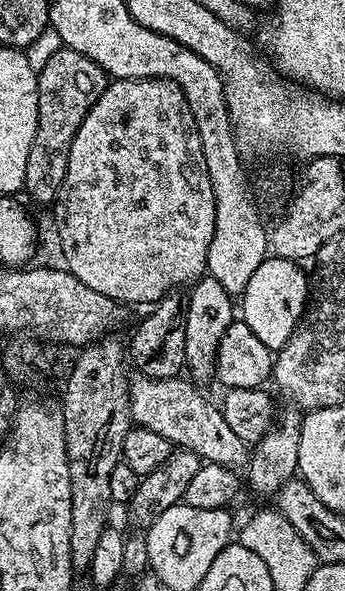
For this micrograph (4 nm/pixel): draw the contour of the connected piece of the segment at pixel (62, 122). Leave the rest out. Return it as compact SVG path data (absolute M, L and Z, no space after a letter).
M61 47L48 62L44 70L37 72L39 86L39 121L36 122L36 134L32 140L27 162L25 191L38 204L53 205L58 191L64 182L64 170L68 170L68 150L72 150L72 138L80 130L80 122L96 106L100 94L104 94L108 75L92 58L77 53L67 47Z

